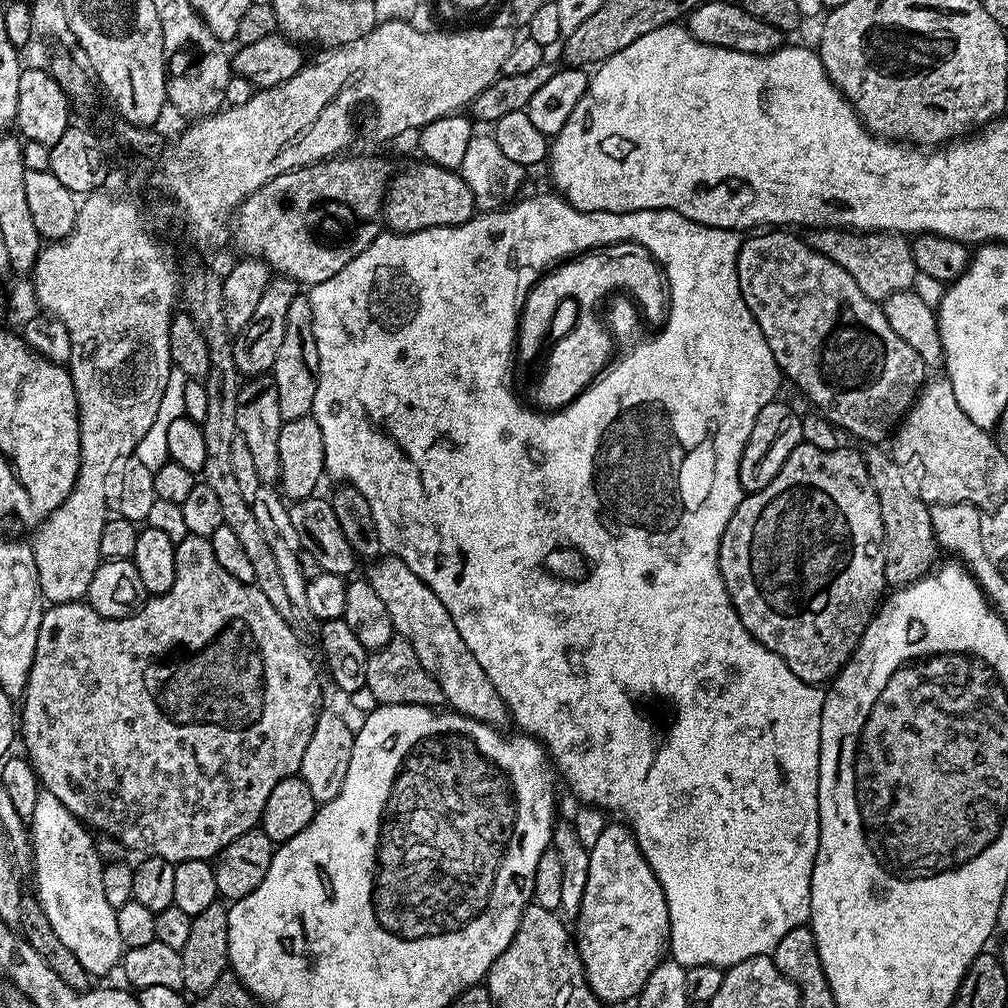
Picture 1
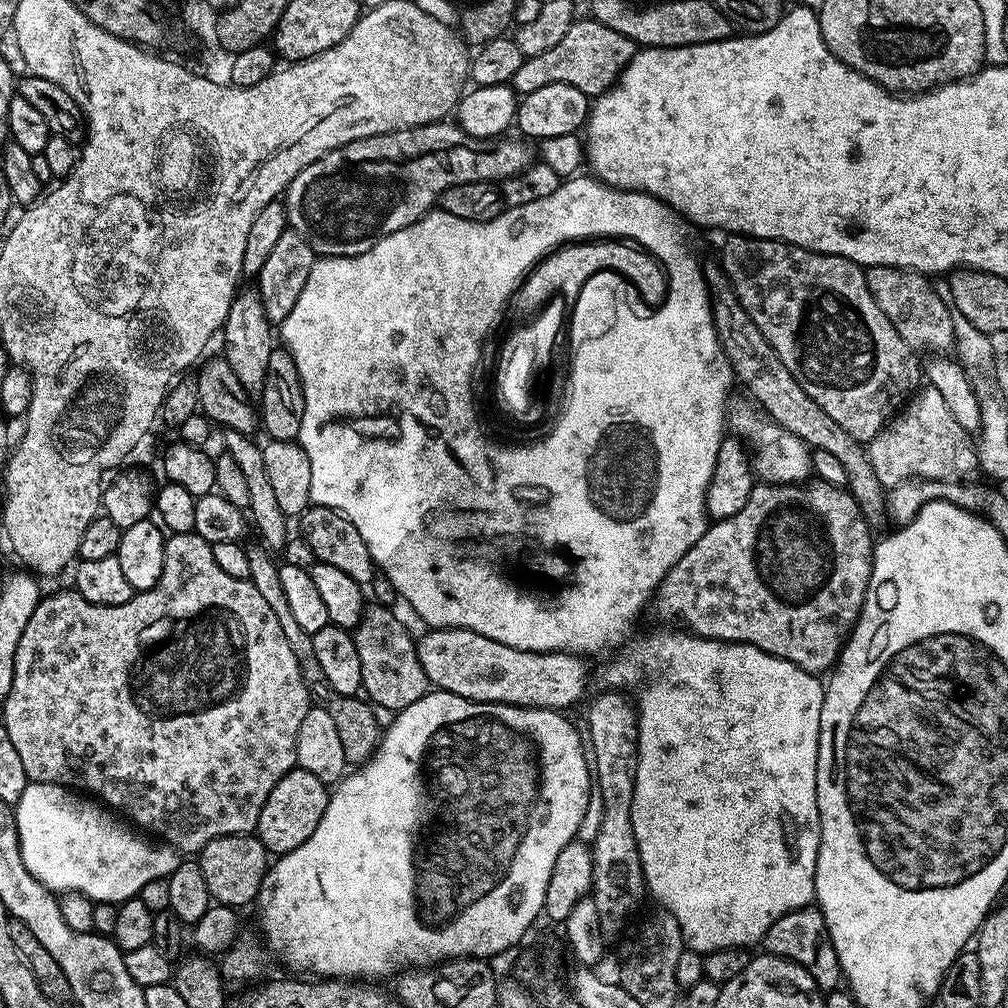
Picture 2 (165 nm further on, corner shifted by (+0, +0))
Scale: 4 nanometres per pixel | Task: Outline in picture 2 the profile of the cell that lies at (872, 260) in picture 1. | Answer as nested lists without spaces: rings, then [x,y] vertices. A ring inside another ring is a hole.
[[[874,266],[864,273],[866,286],[874,294],[874,302],[890,318],[890,326],[898,330],[902,342],[913,350],[925,348],[928,354],[944,354],[953,347],[954,326],[952,325],[953,309],[943,295],[932,289],[927,275],[922,272],[911,272],[909,268],[891,268]],[[948,348],[948,351],[946,351]]]

